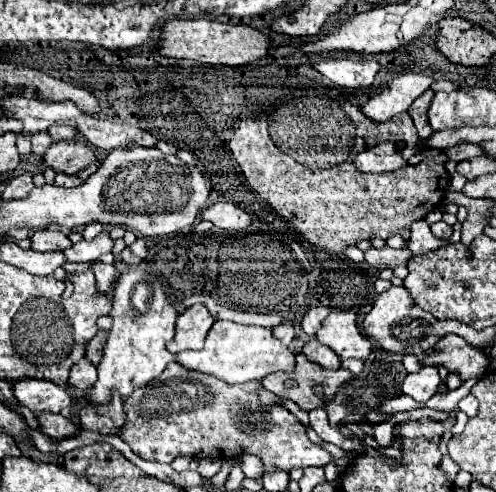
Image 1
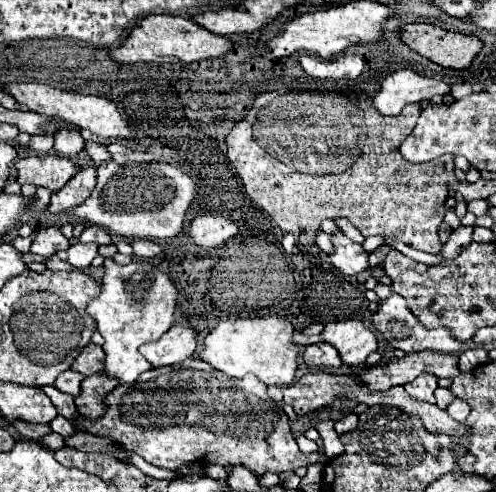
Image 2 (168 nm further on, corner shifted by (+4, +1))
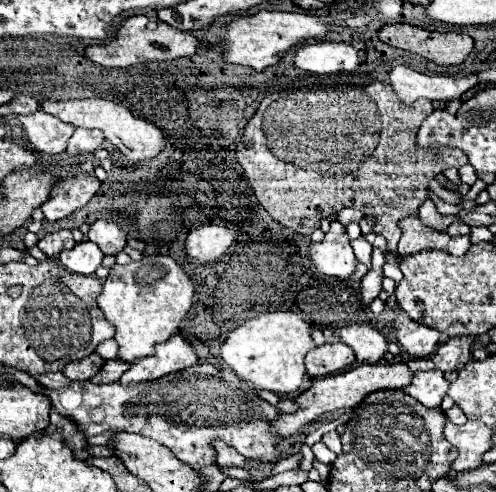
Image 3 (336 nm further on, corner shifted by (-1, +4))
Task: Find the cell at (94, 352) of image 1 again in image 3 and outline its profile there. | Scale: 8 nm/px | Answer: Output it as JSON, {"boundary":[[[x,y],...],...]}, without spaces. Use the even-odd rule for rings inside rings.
{"boundary":[[[92,352],[92,356],[86,356],[84,360],[74,360],[72,364],[68,364],[62,374],[68,376],[70,380],[90,380],[102,368],[104,362],[106,360],[102,356]]]}

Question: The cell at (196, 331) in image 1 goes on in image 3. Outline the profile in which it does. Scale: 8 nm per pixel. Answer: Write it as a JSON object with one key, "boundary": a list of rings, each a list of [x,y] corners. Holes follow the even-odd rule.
{"boundary":[[[174,334],[164,344],[156,344],[156,352],[152,356],[136,360],[136,364],[132,364],[128,372],[124,372],[120,382],[128,384],[156,380],[170,372],[184,370],[196,362],[198,362],[196,348],[182,334]]]}

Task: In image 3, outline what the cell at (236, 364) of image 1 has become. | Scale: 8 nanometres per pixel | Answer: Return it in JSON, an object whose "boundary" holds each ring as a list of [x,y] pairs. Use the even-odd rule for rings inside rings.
{"boundary":[[[276,310],[246,320],[242,326],[230,330],[226,338],[220,340],[220,358],[238,378],[252,382],[256,388],[270,390],[278,396],[292,396],[298,392],[306,374],[304,356],[314,346],[308,322],[304,322],[296,312]]]}

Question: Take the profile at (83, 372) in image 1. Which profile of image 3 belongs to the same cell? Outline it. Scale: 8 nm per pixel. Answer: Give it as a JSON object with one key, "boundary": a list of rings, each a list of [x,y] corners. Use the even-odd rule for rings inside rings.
{"boundary":[[[44,372],[44,374],[38,376],[36,380],[40,380],[46,388],[66,388],[66,384],[72,382],[72,380],[64,378],[62,372]]]}

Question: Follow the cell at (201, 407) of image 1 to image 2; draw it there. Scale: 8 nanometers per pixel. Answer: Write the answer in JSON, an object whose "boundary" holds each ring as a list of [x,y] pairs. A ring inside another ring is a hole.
{"boundary":[[[185,359],[175,367],[159,367],[141,373],[135,383],[117,385],[107,399],[103,399],[107,411],[99,419],[87,419],[75,413],[75,429],[91,435],[103,435],[123,443],[123,447],[141,455],[147,463],[179,471],[181,465],[199,461],[203,465],[245,465],[251,473],[263,475],[265,471],[283,473],[295,471],[299,467],[309,467],[311,463],[325,465],[329,459],[323,453],[305,455],[299,451],[295,437],[289,429],[289,417],[283,409],[271,401],[267,387],[251,375],[243,379],[231,379],[211,367],[201,359]]]}

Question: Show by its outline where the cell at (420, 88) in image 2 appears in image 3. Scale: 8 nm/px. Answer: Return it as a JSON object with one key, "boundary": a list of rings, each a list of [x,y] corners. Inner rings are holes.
{"boundary":[[[396,66],[390,72],[390,84],[402,104],[410,106],[418,98],[446,100],[460,98],[466,90],[478,84],[476,76],[448,78],[440,74],[420,74],[408,66]]]}

